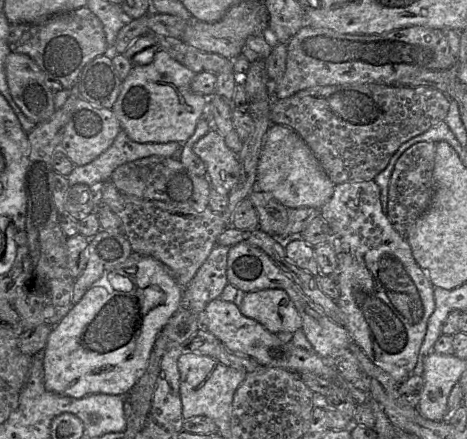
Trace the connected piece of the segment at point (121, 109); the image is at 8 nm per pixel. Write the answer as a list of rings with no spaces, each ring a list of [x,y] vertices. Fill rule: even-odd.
[[[157,50],[152,57],[151,62],[147,64],[135,64],[129,73],[129,75],[123,79],[120,94],[112,106],[112,110],[119,121],[122,131],[133,141],[138,143],[167,143],[167,142],[178,142],[185,143],[194,133],[197,123],[201,118],[205,119],[205,107],[209,102],[209,98],[201,94],[194,93],[191,89],[191,83],[196,73],[186,66],[179,63],[177,60],[172,58],[166,51]]]

